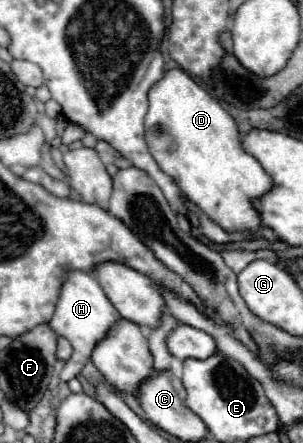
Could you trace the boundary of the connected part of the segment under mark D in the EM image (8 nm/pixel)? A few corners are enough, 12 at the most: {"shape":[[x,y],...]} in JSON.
{"shape":[[187,72],[149,90],[159,168],[225,232],[263,228],[273,180]]}

